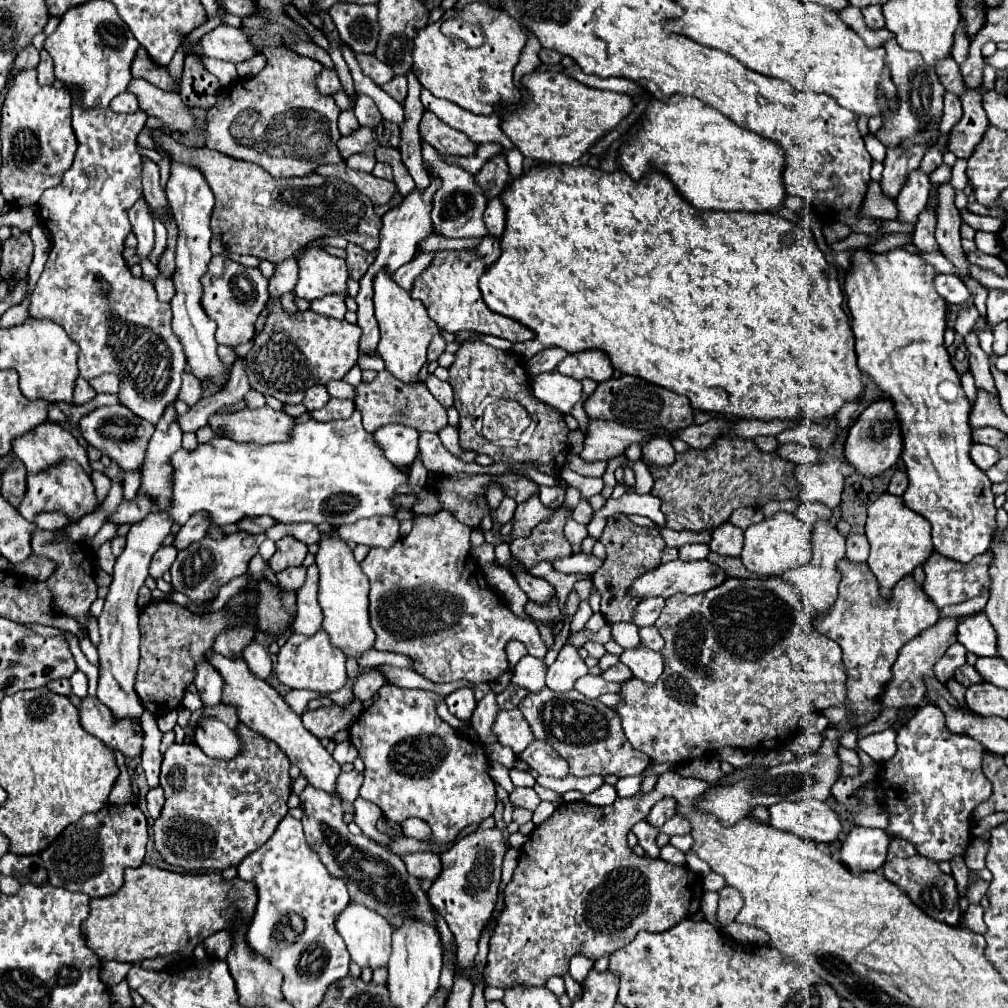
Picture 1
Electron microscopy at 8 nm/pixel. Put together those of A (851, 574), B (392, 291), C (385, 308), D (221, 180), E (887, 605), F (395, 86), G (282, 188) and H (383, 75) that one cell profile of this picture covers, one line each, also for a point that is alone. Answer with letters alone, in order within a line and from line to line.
A E
B C
D G
F
H

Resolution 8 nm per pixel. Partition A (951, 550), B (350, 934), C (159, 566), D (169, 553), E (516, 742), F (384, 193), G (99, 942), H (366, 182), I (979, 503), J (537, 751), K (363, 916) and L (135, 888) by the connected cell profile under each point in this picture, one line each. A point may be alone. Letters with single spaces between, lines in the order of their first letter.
A I
B K
C D
E
F H
G L
J

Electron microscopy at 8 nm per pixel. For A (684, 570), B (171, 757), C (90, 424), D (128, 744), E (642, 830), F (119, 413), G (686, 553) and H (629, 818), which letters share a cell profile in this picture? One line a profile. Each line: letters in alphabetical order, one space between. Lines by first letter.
A
B
C F
D
E
G
H

